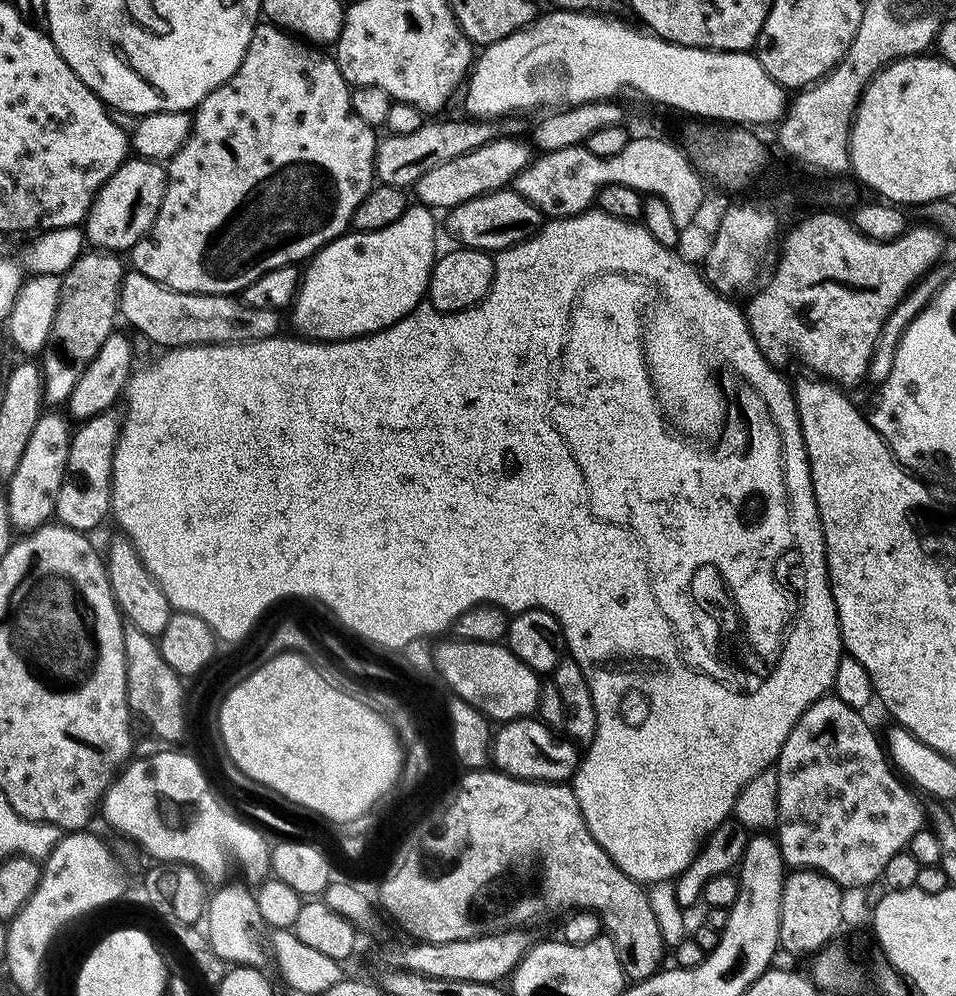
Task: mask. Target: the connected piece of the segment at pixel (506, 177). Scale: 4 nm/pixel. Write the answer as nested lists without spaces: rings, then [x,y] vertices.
[[[520,138],[491,140],[489,144],[478,146],[478,150],[470,150],[470,154],[462,154],[462,158],[450,158],[450,162],[442,162],[442,166],[434,166],[434,170],[429,170],[426,174],[422,174],[422,178],[418,178],[414,186],[415,199],[426,208],[447,210],[470,198],[478,198],[486,195],[487,192],[497,192],[500,188],[509,187],[513,178],[529,164],[534,156],[533,149],[527,143],[524,145],[522,141],[523,139]]]

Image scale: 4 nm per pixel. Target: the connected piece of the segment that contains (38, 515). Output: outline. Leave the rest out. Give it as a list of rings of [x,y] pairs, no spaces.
[[[48,410],[38,418],[37,426],[31,431],[26,450],[23,451],[13,476],[6,481],[8,517],[17,533],[33,532],[55,517],[58,490],[62,490],[73,431],[73,425],[63,411]]]

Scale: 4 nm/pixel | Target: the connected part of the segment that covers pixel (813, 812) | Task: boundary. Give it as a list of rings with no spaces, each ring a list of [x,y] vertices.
[[[835,694],[820,696],[802,714],[802,718],[798,718],[794,730],[790,730],[790,738],[786,738],[786,746],[782,746],[780,757],[777,758],[774,765],[777,776],[777,808],[774,832],[779,839],[785,865],[792,870],[809,868],[815,872],[826,874],[835,884],[840,885],[845,890],[864,888],[867,884],[874,883],[875,880],[879,881],[884,875],[886,864],[890,858],[893,858],[894,854],[905,851],[910,838],[914,838],[914,834],[918,834],[918,830],[925,827],[926,824],[926,808],[924,812],[923,806],[920,805],[919,798],[921,799],[921,797],[897,775],[886,755],[886,748],[881,737],[879,740],[872,733],[871,726],[860,716],[863,715],[857,709],[846,706],[846,702],[839,700]]]

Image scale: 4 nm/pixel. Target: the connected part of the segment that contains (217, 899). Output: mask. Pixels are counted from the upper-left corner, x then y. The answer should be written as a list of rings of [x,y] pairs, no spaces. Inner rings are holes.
[[[224,882],[221,883],[219,885],[220,888],[215,891],[213,891],[211,893],[211,895],[209,895],[208,898],[208,907],[205,911],[204,914],[204,919],[203,919],[203,923],[205,925],[208,924],[208,928],[206,927],[206,935],[207,935],[207,940],[209,942],[209,946],[212,948],[213,953],[217,955],[218,958],[220,958],[221,960],[227,962],[229,965],[232,966],[247,966],[249,968],[259,968],[259,969],[263,969],[265,967],[264,963],[269,963],[270,960],[270,948],[269,945],[266,943],[266,936],[265,936],[265,940],[264,940],[264,932],[266,933],[266,925],[264,925],[264,923],[262,922],[262,914],[258,914],[258,902],[256,901],[256,897],[254,895],[253,889],[251,887],[245,886],[243,883],[240,884],[232,884],[233,882]]]

